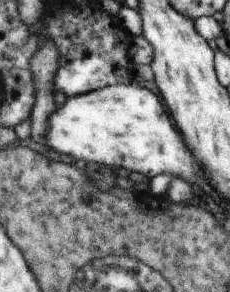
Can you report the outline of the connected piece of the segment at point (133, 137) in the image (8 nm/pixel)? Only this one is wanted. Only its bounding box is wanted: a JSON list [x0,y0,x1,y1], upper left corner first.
[42,84,203,186]

